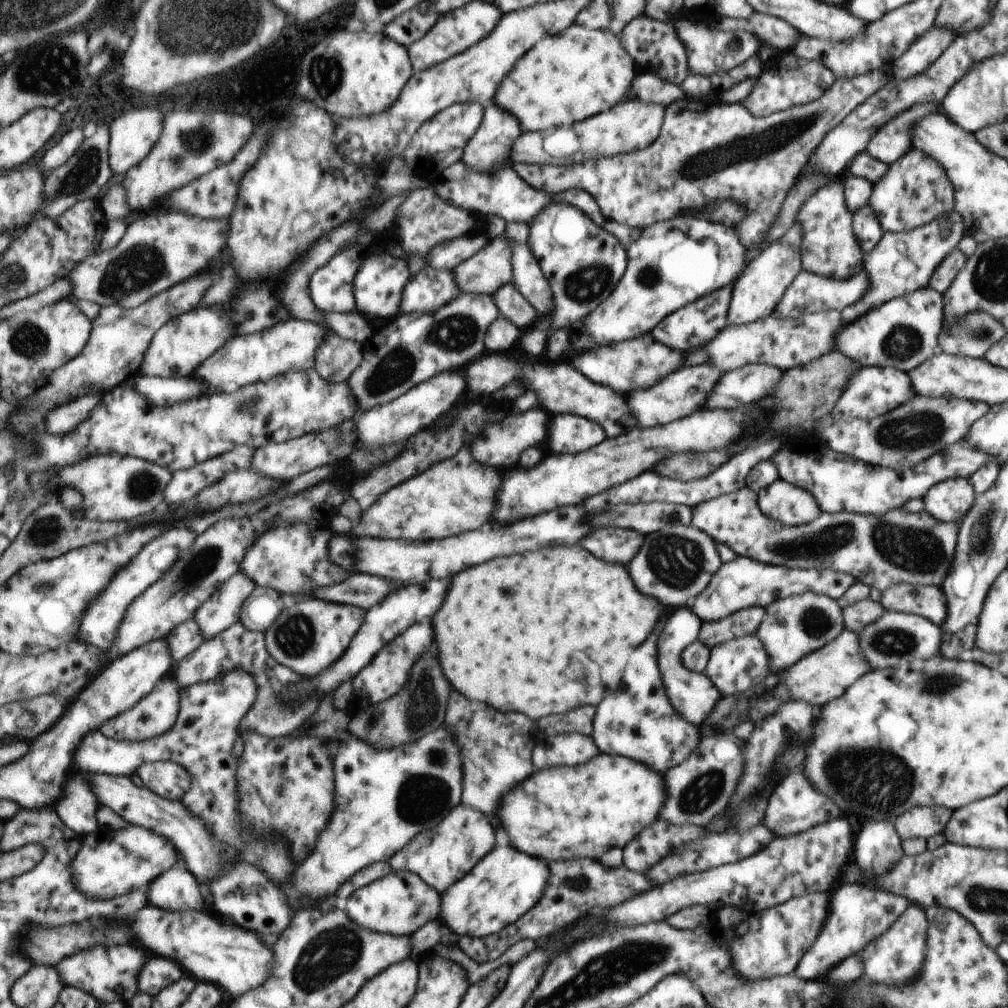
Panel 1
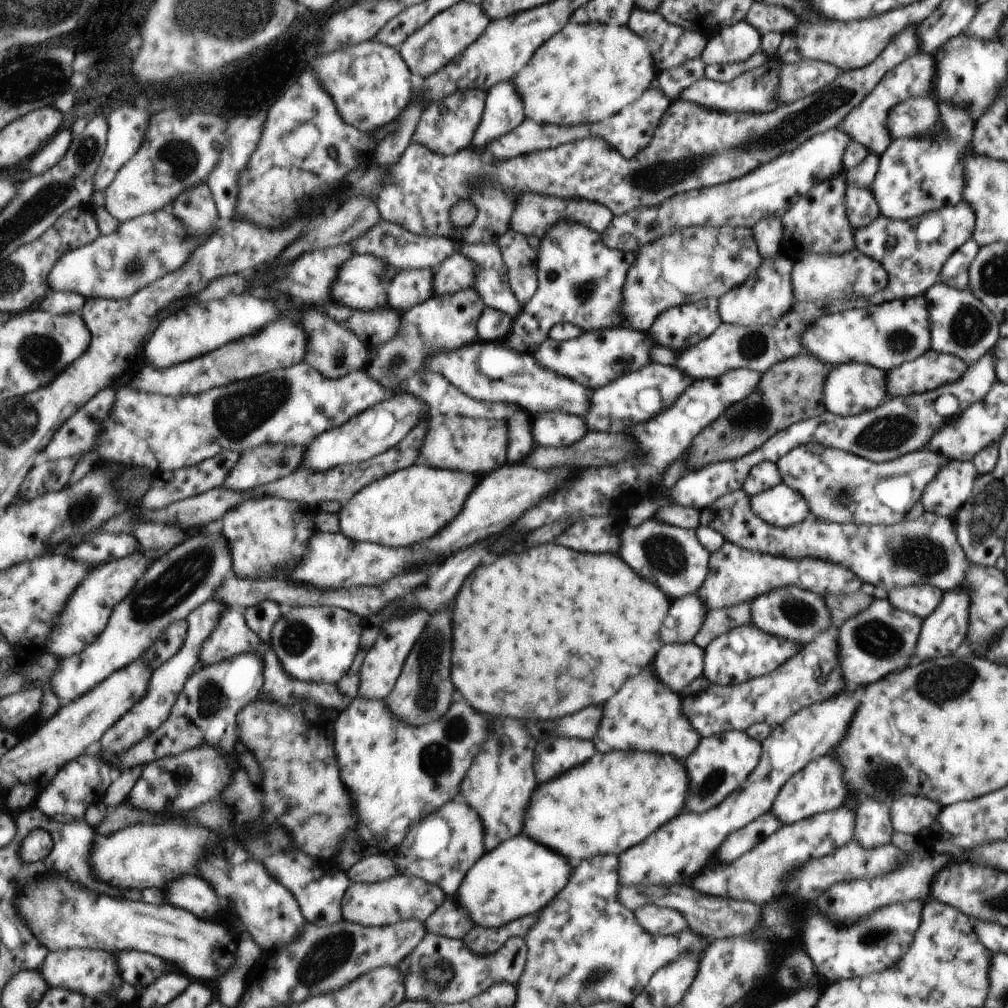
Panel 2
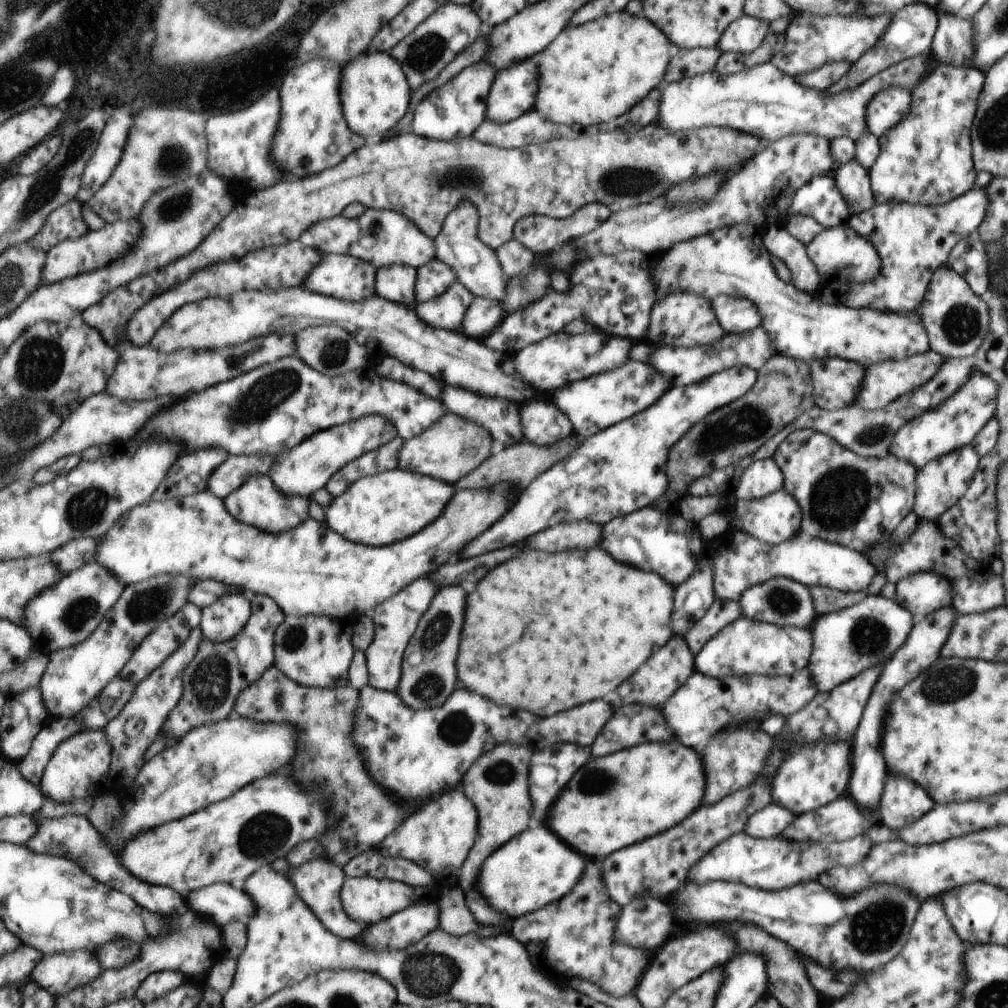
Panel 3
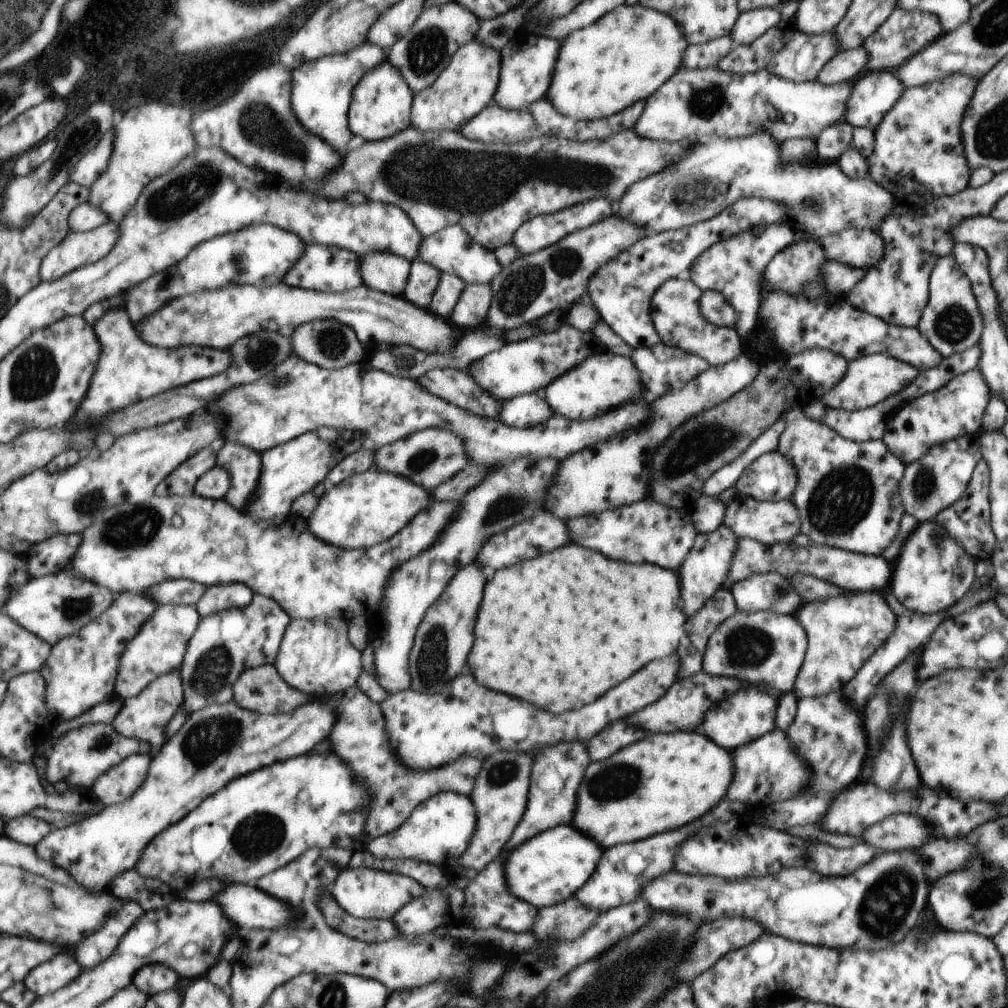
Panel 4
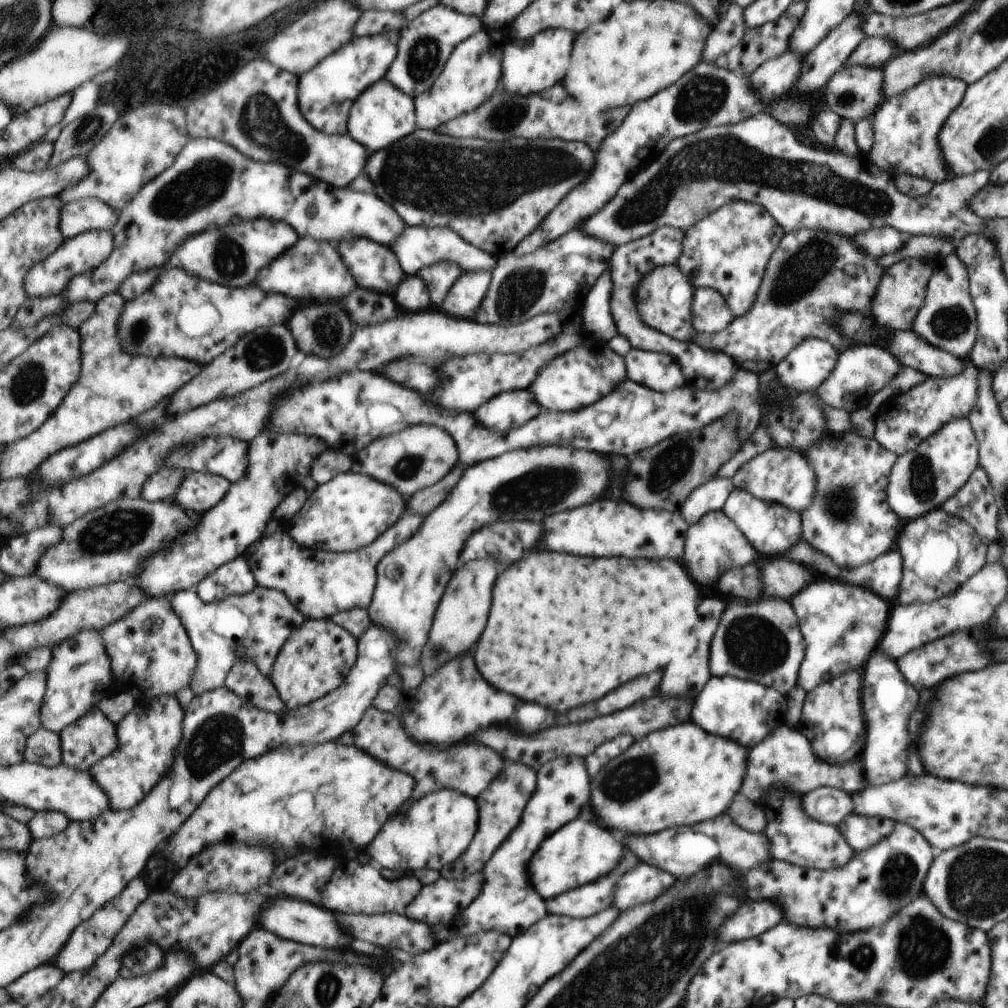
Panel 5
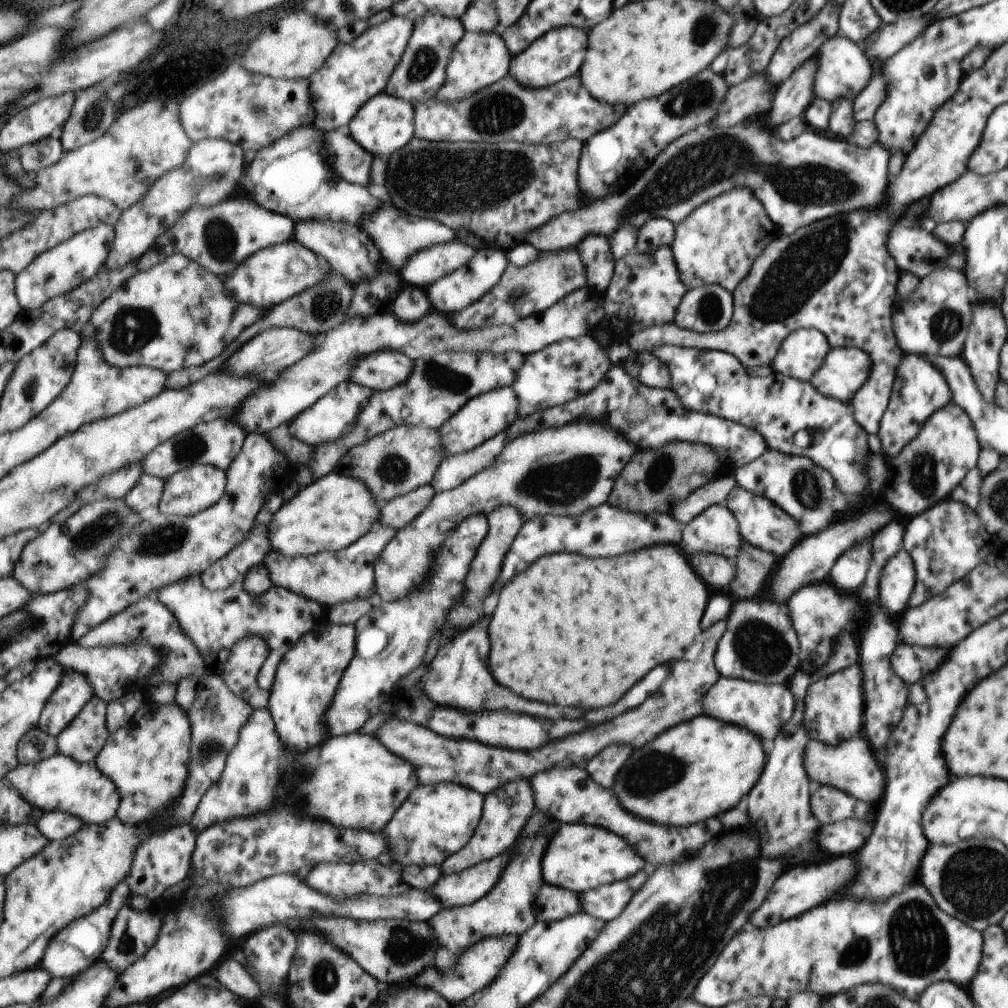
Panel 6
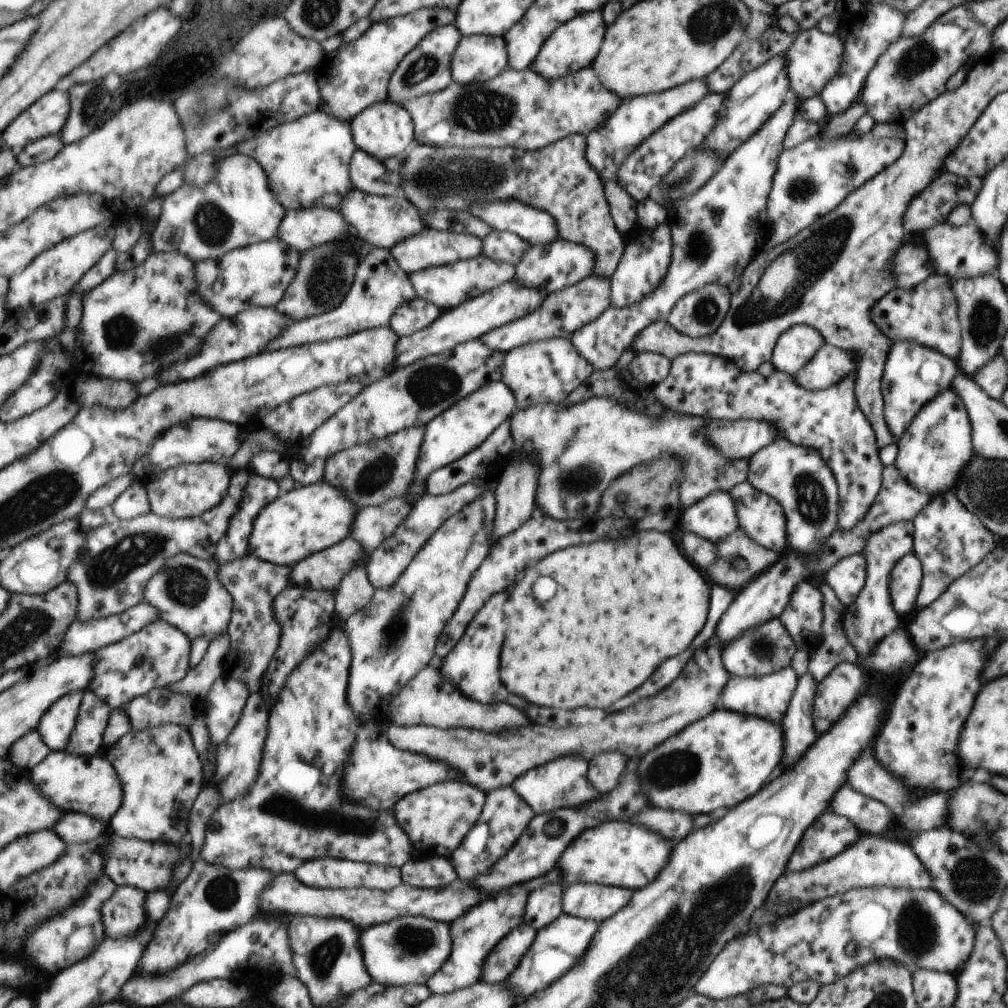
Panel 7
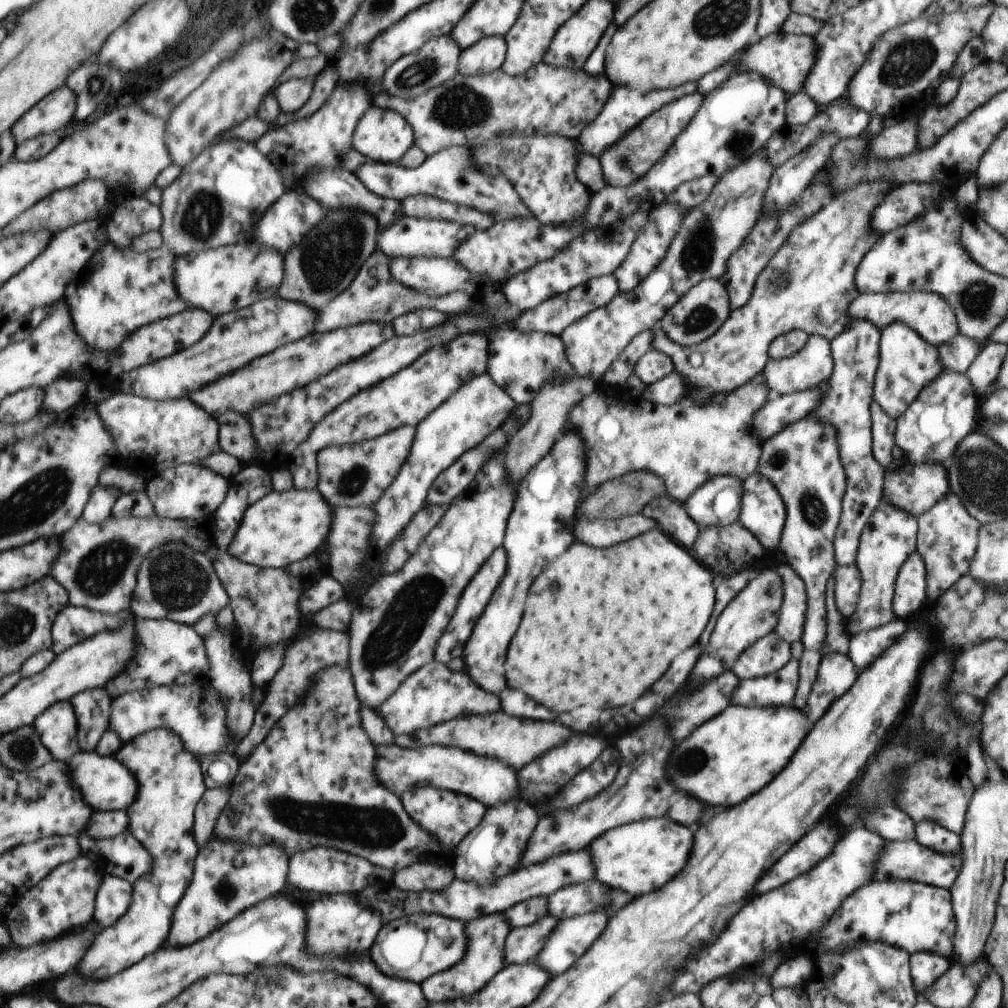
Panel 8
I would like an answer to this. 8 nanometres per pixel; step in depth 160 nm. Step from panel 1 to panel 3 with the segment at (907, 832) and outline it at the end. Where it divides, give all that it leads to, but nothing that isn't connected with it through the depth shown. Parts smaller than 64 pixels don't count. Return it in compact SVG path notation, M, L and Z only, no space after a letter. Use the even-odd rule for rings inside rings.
M887 775L877 816L879 823L898 831L929 813L933 806L923 787L908 778Z

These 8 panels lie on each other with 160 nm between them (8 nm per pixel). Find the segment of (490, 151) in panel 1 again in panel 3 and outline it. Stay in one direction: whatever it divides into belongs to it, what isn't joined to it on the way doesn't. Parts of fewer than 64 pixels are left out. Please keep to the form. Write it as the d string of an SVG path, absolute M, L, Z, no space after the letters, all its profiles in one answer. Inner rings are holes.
M526 59L520 63L510 63L507 69L494 74L486 101L485 120L506 123L533 108L539 88L539 70L535 70L535 66L535 60L531 62L531 59Z

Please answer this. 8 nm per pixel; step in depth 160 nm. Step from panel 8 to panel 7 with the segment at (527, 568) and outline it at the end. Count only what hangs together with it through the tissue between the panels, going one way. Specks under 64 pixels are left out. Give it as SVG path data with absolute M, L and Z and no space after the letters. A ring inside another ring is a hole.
M495 594L495 598L491 598L491 602L487 602L487 606L483 606L483 610L479 610L479 618L471 620L469 628L465 630L463 636L453 649L447 653L438 667L439 674L447 679L455 688L463 690L463 694L467 694L467 698L475 698L477 702L489 704L489 702L497 702L497 700L505 700L511 702L511 706L525 706L525 700L521 700L515 694L509 694L505 690L505 686L499 680L499 648L503 642L503 632L505 632L505 622L503 622L503 612L501 606L505 602L505 594Z

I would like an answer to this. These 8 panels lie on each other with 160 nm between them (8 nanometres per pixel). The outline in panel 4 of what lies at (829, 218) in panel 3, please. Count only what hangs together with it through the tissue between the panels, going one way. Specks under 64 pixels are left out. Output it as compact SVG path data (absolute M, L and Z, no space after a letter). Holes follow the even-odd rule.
M757 197L739 198L713 218L681 229L651 232L601 266L591 276L585 296L589 298L598 318L633 349L655 344L660 340L650 317L650 302L659 285L667 279L688 277L689 267L711 245L755 227L783 223L785 218L786 208L779 203Z

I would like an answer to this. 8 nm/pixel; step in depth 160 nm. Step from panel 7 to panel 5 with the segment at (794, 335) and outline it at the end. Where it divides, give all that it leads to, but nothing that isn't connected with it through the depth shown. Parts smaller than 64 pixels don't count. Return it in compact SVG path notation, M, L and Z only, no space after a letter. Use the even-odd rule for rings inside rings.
M807 339L773 368L785 387L797 393L815 392L831 374L840 351L828 342Z

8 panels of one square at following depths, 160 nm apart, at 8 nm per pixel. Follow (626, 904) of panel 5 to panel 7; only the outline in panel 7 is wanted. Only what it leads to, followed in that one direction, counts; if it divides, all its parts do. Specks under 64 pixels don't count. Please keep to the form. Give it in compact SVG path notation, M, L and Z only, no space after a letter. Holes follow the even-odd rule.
M575 883L575 886L563 886L563 890L563 913L591 919L598 924L613 916L621 906L625 906L631 896L631 890L613 886L605 888L595 883Z

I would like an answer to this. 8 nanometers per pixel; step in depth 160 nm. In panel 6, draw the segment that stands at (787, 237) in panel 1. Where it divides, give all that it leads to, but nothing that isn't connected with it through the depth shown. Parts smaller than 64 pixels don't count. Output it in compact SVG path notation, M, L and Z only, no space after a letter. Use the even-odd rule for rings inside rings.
M701 285L687 289L673 322L698 333L725 329L734 314L733 294L719 285Z

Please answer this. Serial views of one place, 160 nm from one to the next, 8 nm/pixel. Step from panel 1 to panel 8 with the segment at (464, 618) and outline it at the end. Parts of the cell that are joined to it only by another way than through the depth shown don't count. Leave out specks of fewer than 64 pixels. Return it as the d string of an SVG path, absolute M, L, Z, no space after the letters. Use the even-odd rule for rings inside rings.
M658 528L646 530L645 533L630 540L631 542L621 542L621 544L601 548L601 550L577 542L575 546L571 546L571 550L567 550L567 554L555 558L555 562L551 562L551 566L547 566L547 570L543 570L543 574L539 574L535 582L531 582L531 594L527 594L527 610L523 610L523 622L519 622L519 630L515 632L515 642L511 642L511 654L507 654L507 686L509 688L521 690L537 704L555 712L569 712L583 704L589 704L593 708L603 706L603 704L617 708L617 706L633 702L637 696L649 690L649 686L667 670L669 662L677 654L681 654L685 648L697 642L699 634L709 622L711 608L713 608L711 604L713 604L715 592L713 592L713 584L711 584L713 578L709 570L697 564L689 552L685 552L681 546L671 542L665 534L659 532Z

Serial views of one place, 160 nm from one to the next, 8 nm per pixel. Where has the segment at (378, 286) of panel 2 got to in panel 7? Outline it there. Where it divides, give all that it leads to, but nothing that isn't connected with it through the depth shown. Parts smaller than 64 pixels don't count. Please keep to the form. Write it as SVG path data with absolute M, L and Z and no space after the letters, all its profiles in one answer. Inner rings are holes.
M275 237L232 250L231 254L219 260L199 262L196 264L196 277L203 282L203 294L207 294L207 302L211 302L215 310L227 317L237 317L239 313L255 307L275 308L298 276L297 268L300 268L302 254L302 251Z

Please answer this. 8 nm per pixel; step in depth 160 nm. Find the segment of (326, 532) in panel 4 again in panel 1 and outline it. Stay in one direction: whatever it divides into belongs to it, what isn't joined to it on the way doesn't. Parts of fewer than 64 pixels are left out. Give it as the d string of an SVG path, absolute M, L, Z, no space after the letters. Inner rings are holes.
M467 444L445 462L438 462L433 468L424 470L422 473L411 477L411 480L403 481L401 484L390 488L383 496L372 502L369 508L362 510L361 520L357 527L354 527L354 537L363 535L375 538L407 538L407 540L441 540L455 536L459 532L477 530L483 524L491 520L493 508L495 508L495 494L501 486L501 476L491 466L483 468L479 462L469 454Z

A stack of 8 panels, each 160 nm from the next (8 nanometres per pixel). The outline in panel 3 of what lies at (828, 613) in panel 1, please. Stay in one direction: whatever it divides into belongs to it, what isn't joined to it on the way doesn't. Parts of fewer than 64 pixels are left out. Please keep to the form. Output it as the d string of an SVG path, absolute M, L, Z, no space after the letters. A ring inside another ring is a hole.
M770 578L761 585L750 586L738 600L741 616L777 626L807 629L817 618L810 590L803 583L788 578Z

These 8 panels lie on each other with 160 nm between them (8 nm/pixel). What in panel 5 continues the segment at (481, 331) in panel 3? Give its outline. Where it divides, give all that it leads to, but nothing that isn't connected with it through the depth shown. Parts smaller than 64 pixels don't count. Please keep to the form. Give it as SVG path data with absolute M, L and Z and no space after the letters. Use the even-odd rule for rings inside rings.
M487 271L463 272L446 294L439 310L451 317L473 320L476 308L488 289L490 278L491 273Z

